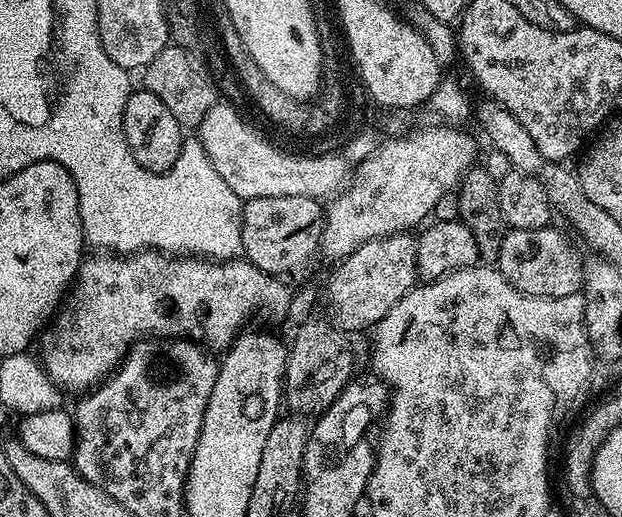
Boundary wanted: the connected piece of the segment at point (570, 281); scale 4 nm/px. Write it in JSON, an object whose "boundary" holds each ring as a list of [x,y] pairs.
{"boundary":[[[552,225],[530,230],[506,229],[495,268],[519,292],[540,298],[562,298],[578,293],[585,280],[582,259],[577,259],[573,246]]]}

